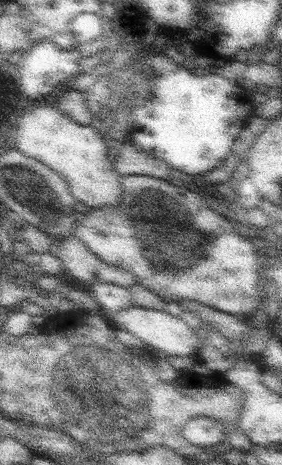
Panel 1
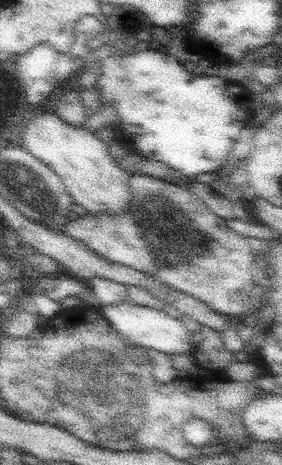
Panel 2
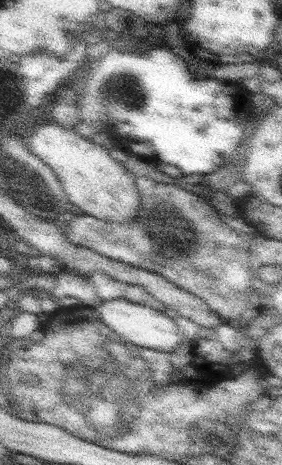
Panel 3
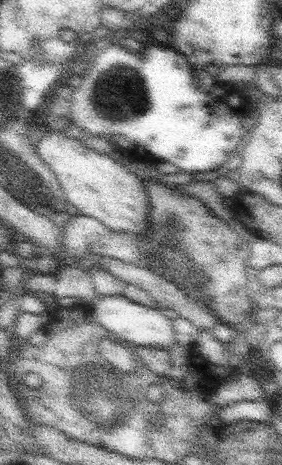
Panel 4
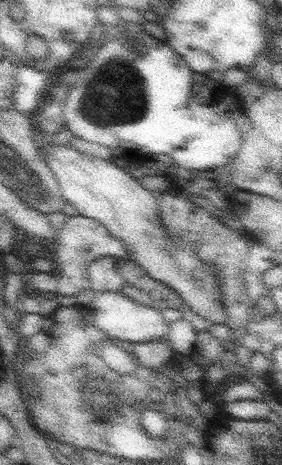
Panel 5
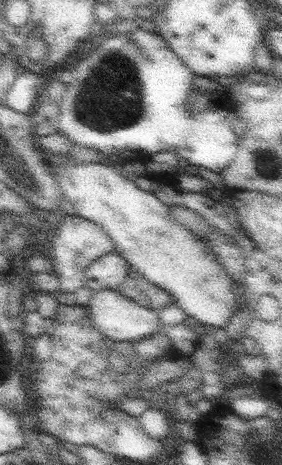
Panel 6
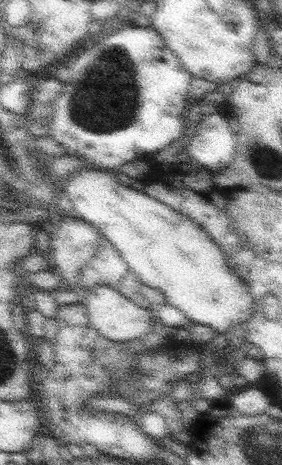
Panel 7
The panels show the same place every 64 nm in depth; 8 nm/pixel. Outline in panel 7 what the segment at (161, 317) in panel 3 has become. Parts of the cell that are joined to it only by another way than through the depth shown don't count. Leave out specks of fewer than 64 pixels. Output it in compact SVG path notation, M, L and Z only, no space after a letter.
M95 286L85 290L85 298L83 298L85 310L87 310L87 318L89 322L95 326L95 330L99 332L101 338L113 340L113 342L133 342L133 340L143 340L143 336L153 330L153 312L145 306L137 306L133 300L125 298L117 288L113 286Z

